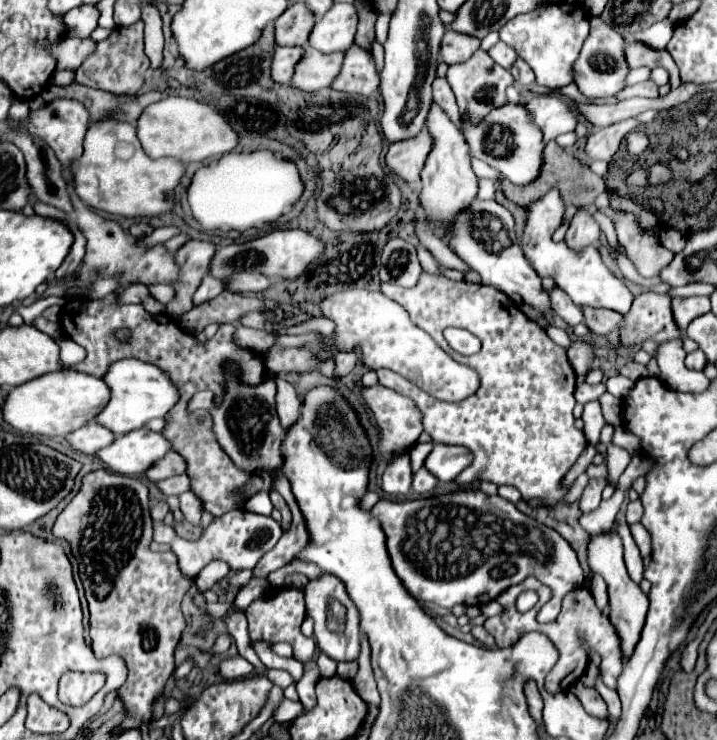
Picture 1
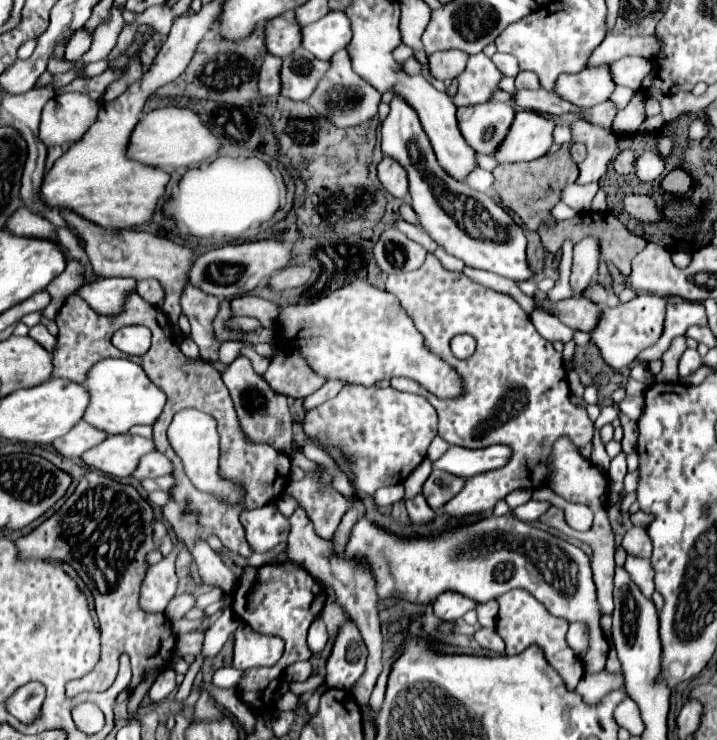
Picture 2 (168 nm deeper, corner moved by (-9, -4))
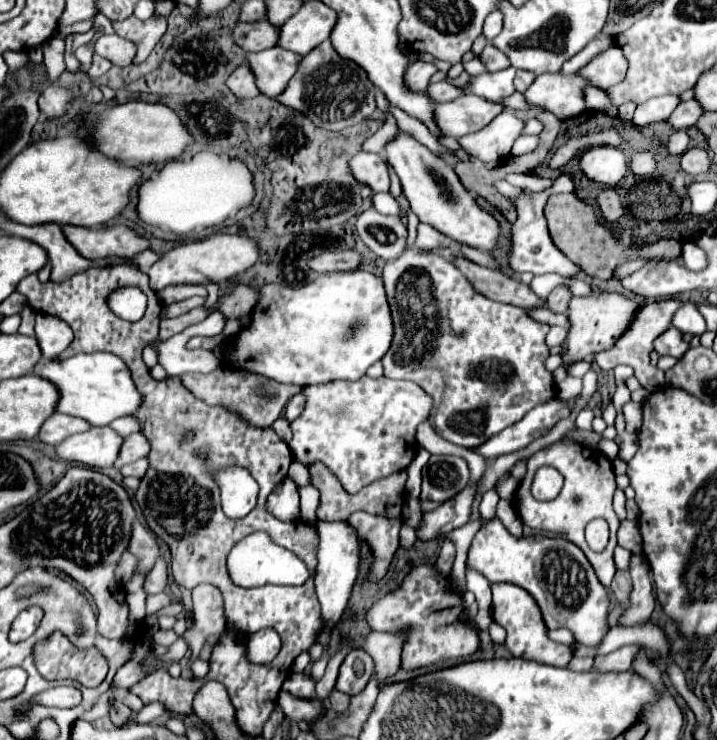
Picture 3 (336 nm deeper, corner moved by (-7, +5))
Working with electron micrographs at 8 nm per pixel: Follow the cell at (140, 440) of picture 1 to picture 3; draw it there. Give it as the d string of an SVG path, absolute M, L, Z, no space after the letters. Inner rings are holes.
M92 426L86 432L68 436L60 444L56 444L54 450L60 460L78 462L88 468L100 470L100 468L110 468L114 464L120 444L122 436L110 430L108 426L102 428Z

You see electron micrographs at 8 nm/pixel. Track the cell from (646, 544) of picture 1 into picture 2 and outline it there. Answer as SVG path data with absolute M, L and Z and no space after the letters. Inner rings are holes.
M642 527L628 529L628 533L622 539L622 547L626 549L628 555L636 555L636 557L644 557L644 559L650 559L650 555L652 555L650 537L648 537L646 529L642 529Z

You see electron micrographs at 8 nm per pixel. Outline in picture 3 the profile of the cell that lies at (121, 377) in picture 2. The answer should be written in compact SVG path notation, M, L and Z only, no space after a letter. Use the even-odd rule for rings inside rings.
M98 352L76 354L66 360L40 360L34 366L32 374L46 378L58 388L60 398L56 404L56 412L84 418L92 426L108 426L112 420L132 414L142 402L130 378L130 370L126 370L126 364L114 354Z

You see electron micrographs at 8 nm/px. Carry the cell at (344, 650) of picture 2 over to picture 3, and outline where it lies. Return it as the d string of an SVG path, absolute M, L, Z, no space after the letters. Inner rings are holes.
M354 650L350 656L346 656L344 664L340 666L336 688L348 696L356 696L370 682L372 670L374 670L374 664L370 662L370 656L364 654L362 650Z

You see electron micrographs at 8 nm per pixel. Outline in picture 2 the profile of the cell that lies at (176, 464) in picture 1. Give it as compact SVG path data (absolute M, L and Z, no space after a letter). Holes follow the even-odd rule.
M154 451L152 455L144 455L144 459L140 459L140 467L136 469L136 479L156 479L156 477L164 477L164 475L172 475L174 465L172 461L160 453Z

